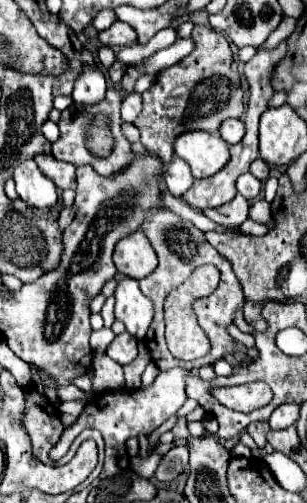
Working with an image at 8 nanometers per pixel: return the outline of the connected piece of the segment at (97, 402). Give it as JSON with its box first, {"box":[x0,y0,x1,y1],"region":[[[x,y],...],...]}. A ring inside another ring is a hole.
{"box":[50,368,192,470],"region":[[[172,368],[168,372],[160,372],[156,376],[156,380],[152,382],[152,386],[148,388],[138,388],[138,390],[126,390],[126,388],[120,388],[120,390],[106,390],[106,392],[96,392],[88,398],[82,414],[78,416],[78,420],[64,428],[58,444],[50,450],[50,458],[52,460],[58,460],[62,458],[68,452],[75,438],[84,430],[84,428],[96,428],[102,432],[104,436],[104,442],[106,442],[106,464],[124,464],[124,470],[128,468],[128,454],[126,454],[126,440],[130,436],[140,436],[140,434],[150,434],[154,432],[162,422],[166,422],[170,416],[174,416],[178,412],[178,408],[184,404],[186,400],[186,372],[192,372],[192,370],[186,370],[186,368]]]}

